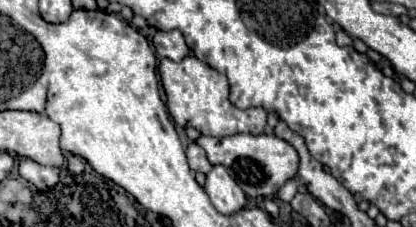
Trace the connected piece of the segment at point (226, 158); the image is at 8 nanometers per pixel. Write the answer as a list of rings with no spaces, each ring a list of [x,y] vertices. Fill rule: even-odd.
[[[240,133],[240,135],[224,137],[222,141],[212,137],[212,143],[208,139],[210,137],[202,137],[202,139],[198,139],[198,144],[206,152],[210,164],[212,166],[224,165],[228,175],[232,175],[236,179],[236,183],[242,187],[242,191],[248,197],[270,197],[270,195],[276,195],[278,189],[288,179],[292,179],[296,175],[296,163],[298,163],[296,149],[290,143],[284,143],[282,139],[278,139],[276,135],[266,135],[266,133],[262,133],[262,135],[244,135],[244,133]],[[242,159],[244,159],[244,169],[242,169],[242,165],[238,165],[238,161],[242,161]]]

